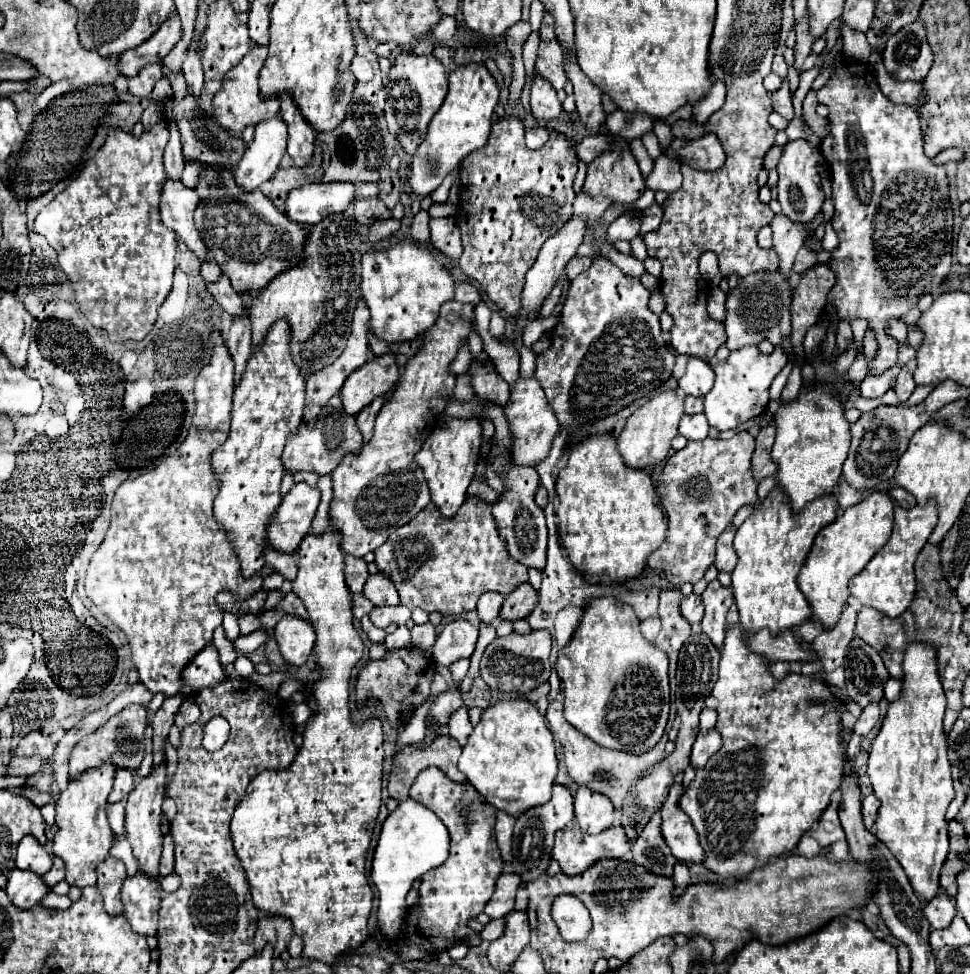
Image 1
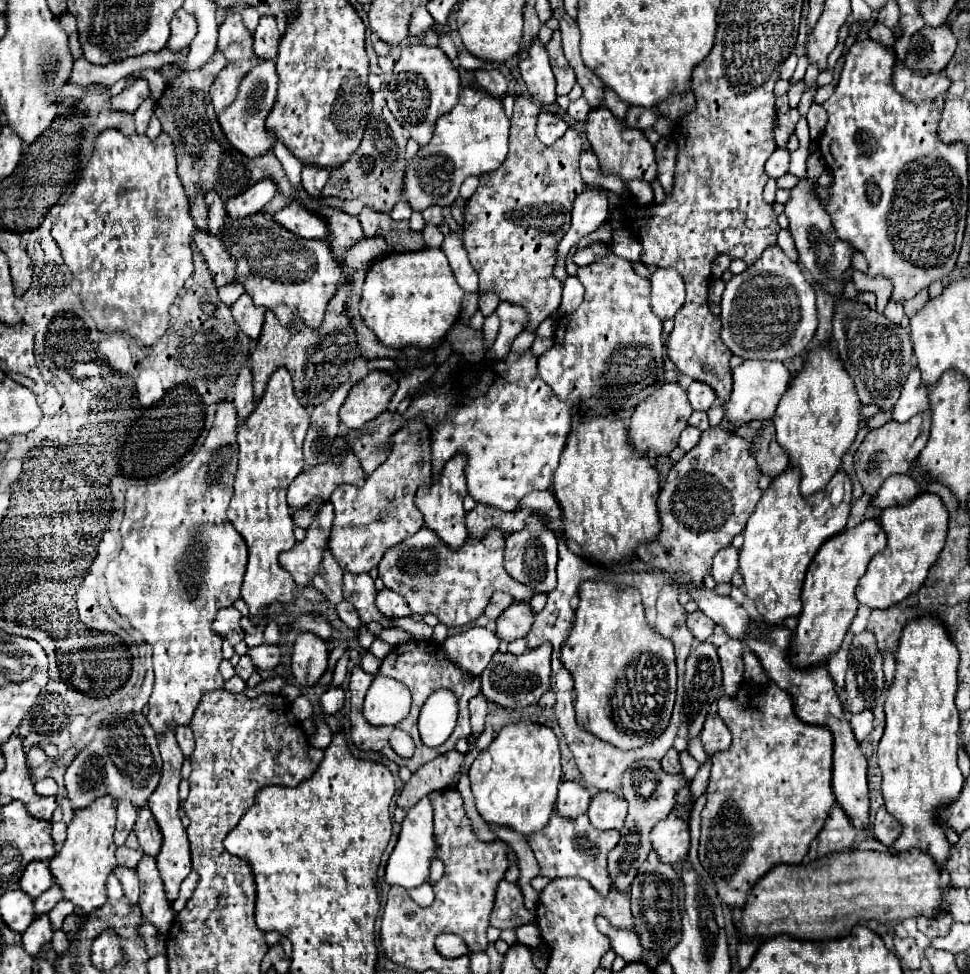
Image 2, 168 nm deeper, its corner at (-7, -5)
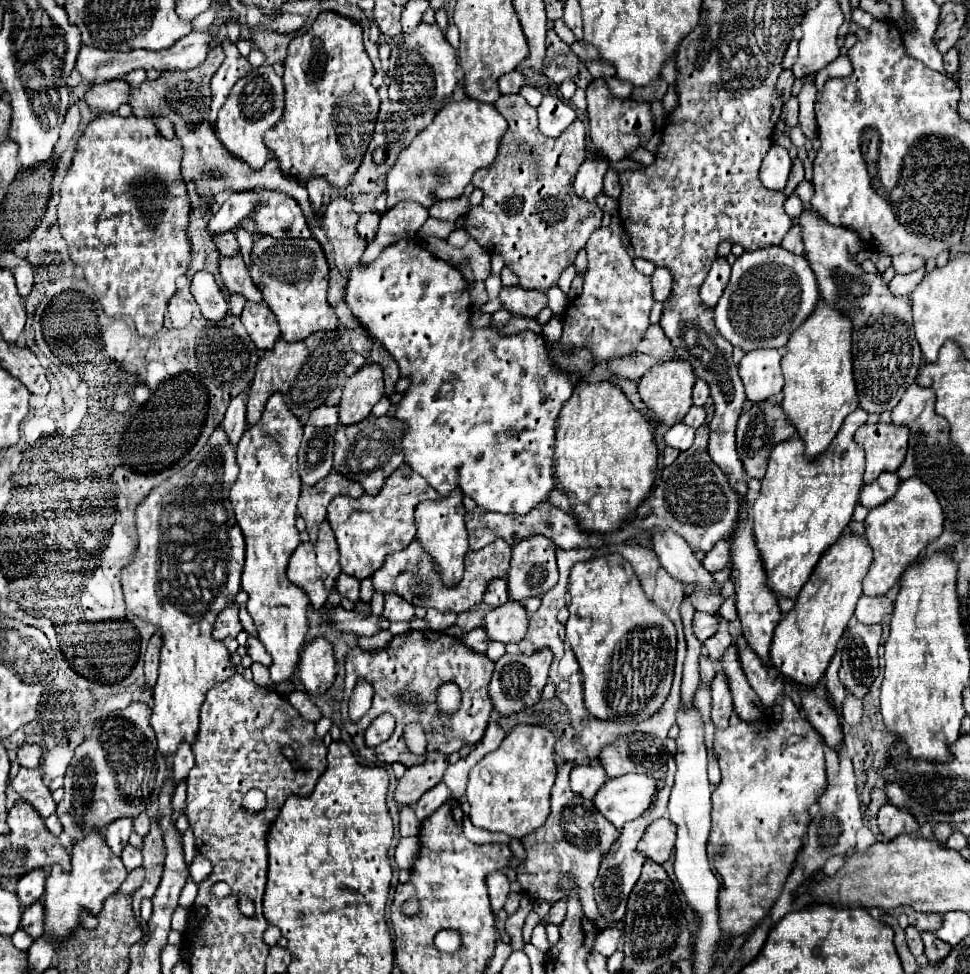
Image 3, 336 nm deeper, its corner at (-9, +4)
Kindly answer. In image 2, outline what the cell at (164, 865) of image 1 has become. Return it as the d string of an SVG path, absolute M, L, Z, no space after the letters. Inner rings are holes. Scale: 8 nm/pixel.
M169 731L165 733L165 737L159 739L159 751L161 751L161 757L163 757L163 775L161 775L161 781L159 781L159 787L155 789L155 793L149 797L149 811L153 813L159 829L161 829L161 835L163 835L163 843L161 843L161 851L157 853L157 867L161 871L161 877L163 877L163 885L165 885L165 893L167 893L167 901L173 903L179 895L179 885L181 881L189 875L191 871L191 855L189 855L189 841L187 841L187 831L185 827L181 825L181 817L179 817L179 795L177 795L177 789L179 789L179 773L181 773L181 765L183 765L183 753L175 741L175 733Z

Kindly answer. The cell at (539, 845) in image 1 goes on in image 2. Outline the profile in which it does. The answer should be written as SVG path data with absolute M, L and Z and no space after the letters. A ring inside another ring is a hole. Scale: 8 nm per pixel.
M563 781L559 787L559 797L557 797L557 813L563 817L575 817L579 813L585 813L589 809L591 793L573 781Z

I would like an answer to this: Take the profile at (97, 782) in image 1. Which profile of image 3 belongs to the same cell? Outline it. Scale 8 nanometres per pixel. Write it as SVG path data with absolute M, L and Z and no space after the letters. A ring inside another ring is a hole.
M93 828L83 840L77 840L71 850L71 870L63 870L59 864L53 864L47 876L47 888L43 894L45 900L45 932L61 940L69 936L77 926L77 916L81 908L87 908L91 914L101 912L103 900L117 892L123 884L127 870L119 856L107 848L105 836L99 828Z

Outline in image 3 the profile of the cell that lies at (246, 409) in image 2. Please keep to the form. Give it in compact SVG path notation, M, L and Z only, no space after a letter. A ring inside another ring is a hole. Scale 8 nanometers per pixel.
M241 392L239 396L235 396L225 412L225 418L221 422L221 426L225 428L231 444L239 442L239 436L247 430L247 392Z

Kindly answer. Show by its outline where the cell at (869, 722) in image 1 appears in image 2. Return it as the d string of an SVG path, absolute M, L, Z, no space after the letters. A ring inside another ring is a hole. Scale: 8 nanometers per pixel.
M869 709L857 713L857 715L851 715L851 727L853 727L853 733L855 733L855 739L857 741L863 741L871 731L873 731L873 713Z

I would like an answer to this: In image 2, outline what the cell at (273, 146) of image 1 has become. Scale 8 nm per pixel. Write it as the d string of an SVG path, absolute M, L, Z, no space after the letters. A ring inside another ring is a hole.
M263 179L257 185L249 187L245 193L241 193L239 197L229 199L225 205L227 215L231 219L243 219L253 213L259 213L273 199L275 191L277 191L275 183L271 179Z

